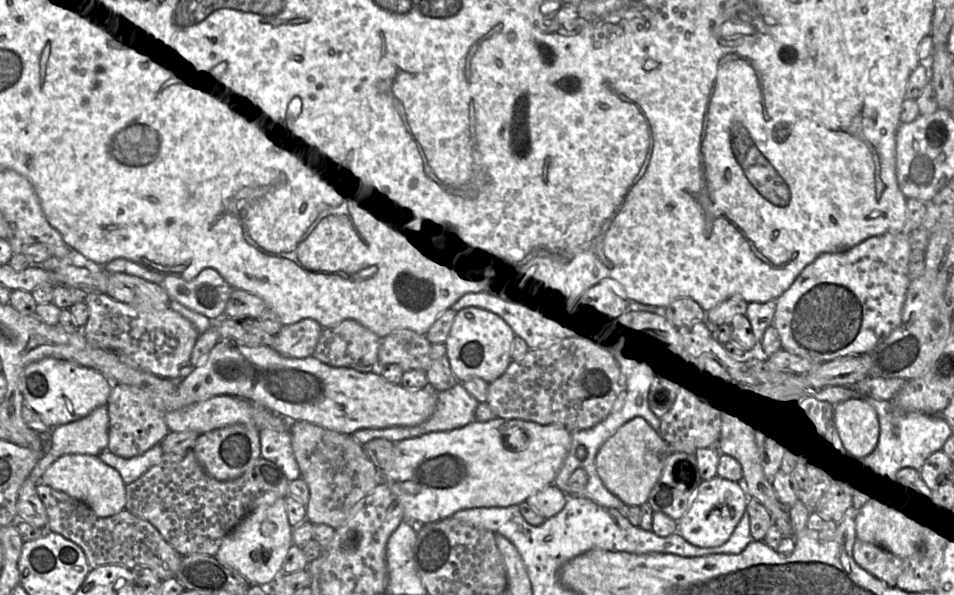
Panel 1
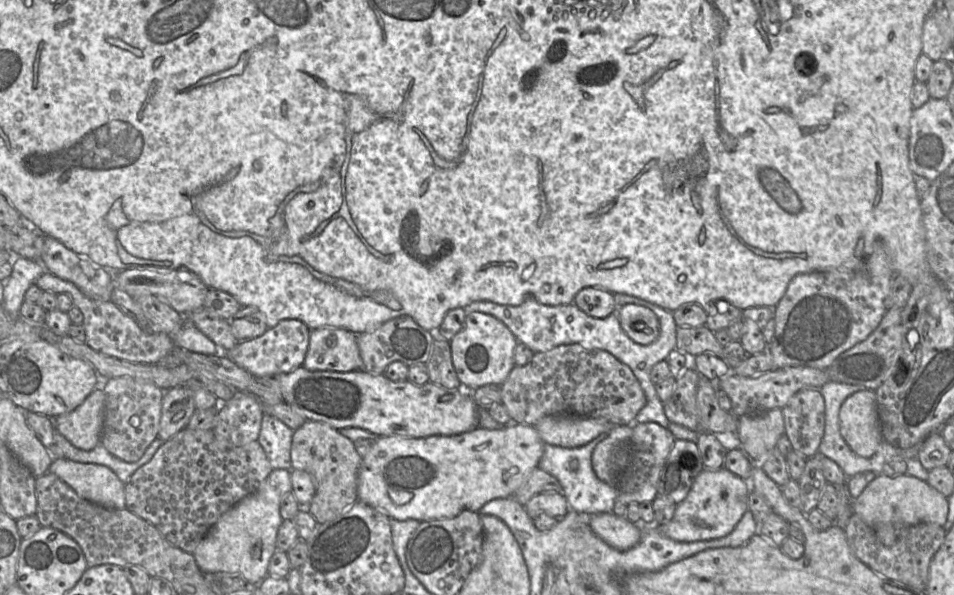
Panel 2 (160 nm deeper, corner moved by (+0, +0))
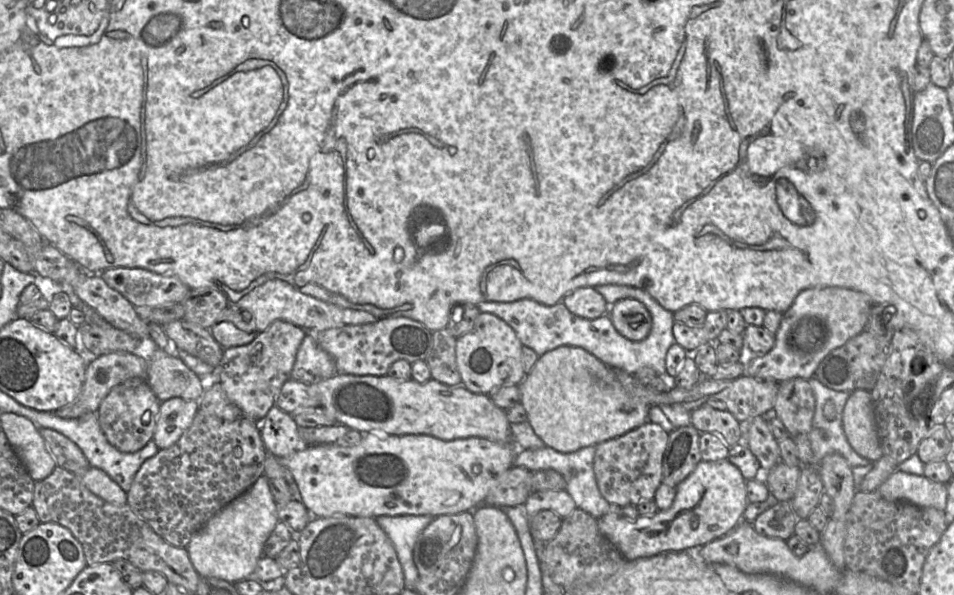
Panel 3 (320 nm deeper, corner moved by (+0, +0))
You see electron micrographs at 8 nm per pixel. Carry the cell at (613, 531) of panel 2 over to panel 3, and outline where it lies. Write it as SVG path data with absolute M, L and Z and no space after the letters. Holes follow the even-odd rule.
M727 459L701 460L694 471L676 487L670 508L652 516L640 515L635 520L606 513L597 519L600 532L627 561L651 557L665 552L678 552L707 543L730 533L742 520L748 504L746 480L740 470Z

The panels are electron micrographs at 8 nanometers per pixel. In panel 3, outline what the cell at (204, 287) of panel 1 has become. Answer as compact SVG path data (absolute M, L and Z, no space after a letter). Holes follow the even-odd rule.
M115 267L103 272L89 272L100 274L106 284L123 295L137 310L151 309L167 303L180 303L190 290L184 282L172 274L158 274L144 268Z

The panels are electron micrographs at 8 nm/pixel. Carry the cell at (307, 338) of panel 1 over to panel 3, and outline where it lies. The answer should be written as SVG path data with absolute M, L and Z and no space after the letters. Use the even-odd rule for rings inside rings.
M276 321L258 333L249 344L226 348L220 363L220 384L229 400L242 411L242 417L260 424L271 407L283 384L291 379L291 372L298 349L307 332L287 321Z

